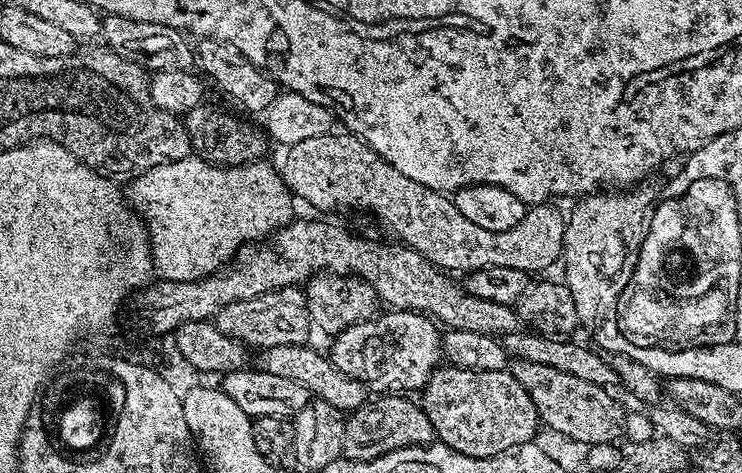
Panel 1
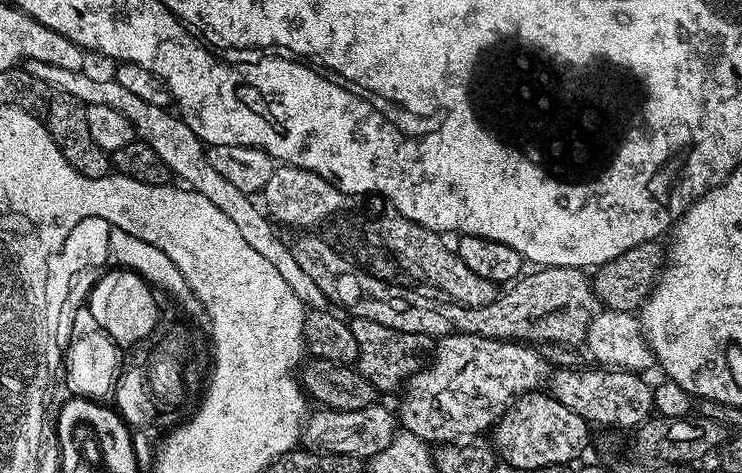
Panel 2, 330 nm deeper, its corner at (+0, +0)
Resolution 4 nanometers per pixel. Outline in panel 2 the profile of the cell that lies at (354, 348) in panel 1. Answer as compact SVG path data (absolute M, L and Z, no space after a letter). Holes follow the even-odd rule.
M455 330L449 332L448 335L446 335L446 336L439 337L439 339L437 339L435 341L435 344L436 344L436 349L434 349L432 352L432 361L430 361L429 364L426 365L425 368L421 370L421 372L414 373L413 376L409 378L409 380L407 377L407 379L405 379L402 384L402 389L404 388L404 397L402 397L400 400L400 416L399 416L399 412L398 412L398 424L399 424L399 427L401 424L401 426L404 427L406 431L413 432L413 434L416 435L417 438L420 440L436 440L435 442L456 442L456 441L459 441L461 438L475 437L475 436L472 436L475 434L475 432L480 432L483 430L484 427L486 427L485 429L487 429L489 427L488 411L490 411L491 408L497 408L497 410L503 409L505 406L511 404L512 401L516 399L516 397L523 396L525 392L530 392L530 391L539 389L541 387L542 376L541 376L541 380L540 380L540 366L542 366L542 359L541 359L541 353L539 351L537 351L536 348L534 348L534 349L526 348L526 347L530 347L530 346L525 346L523 343L520 343L520 342L513 342L511 340L495 340L494 338L480 337L478 334L458 332Z

